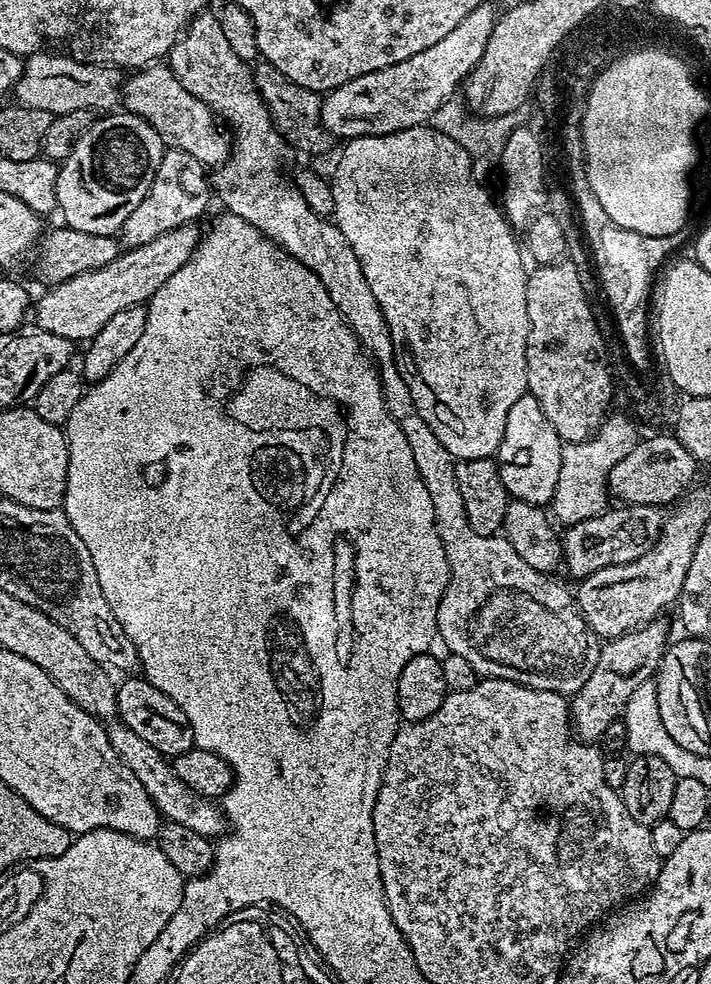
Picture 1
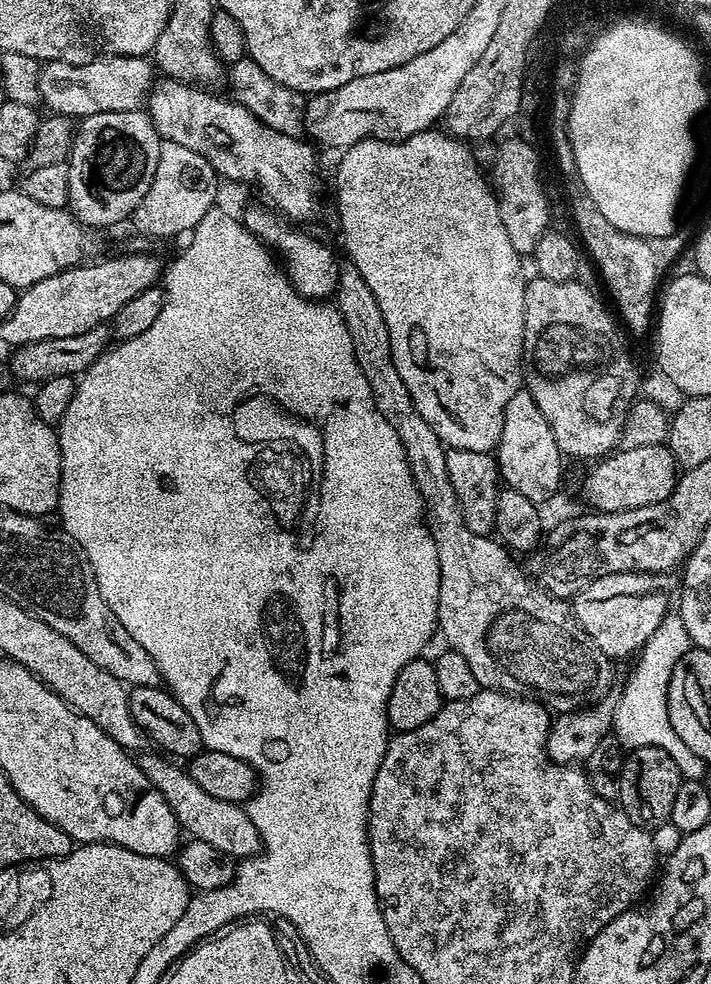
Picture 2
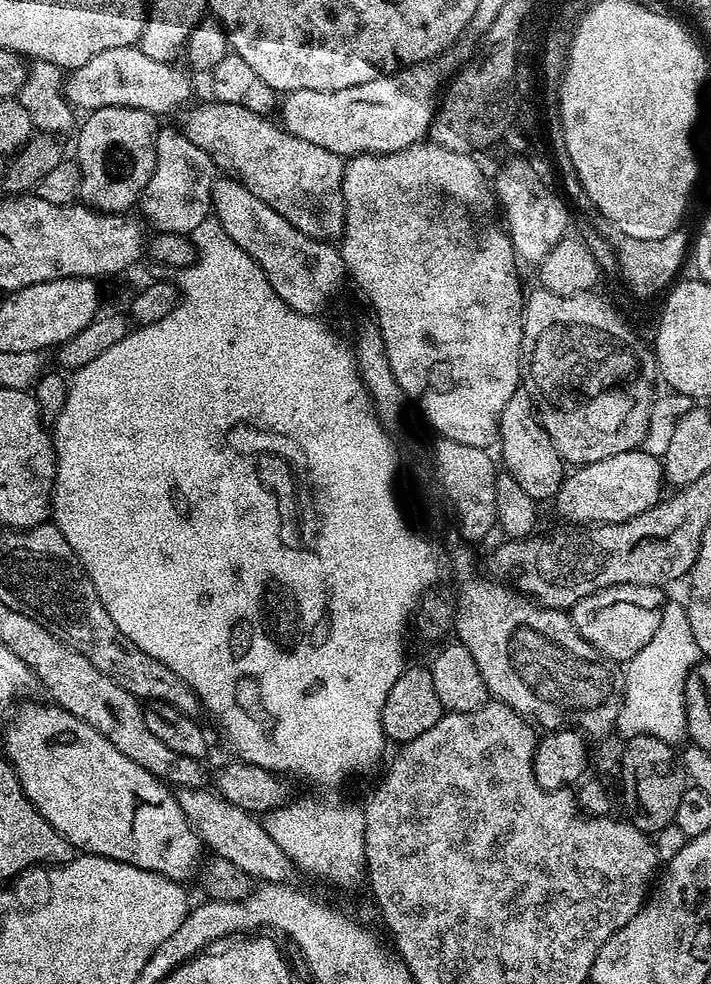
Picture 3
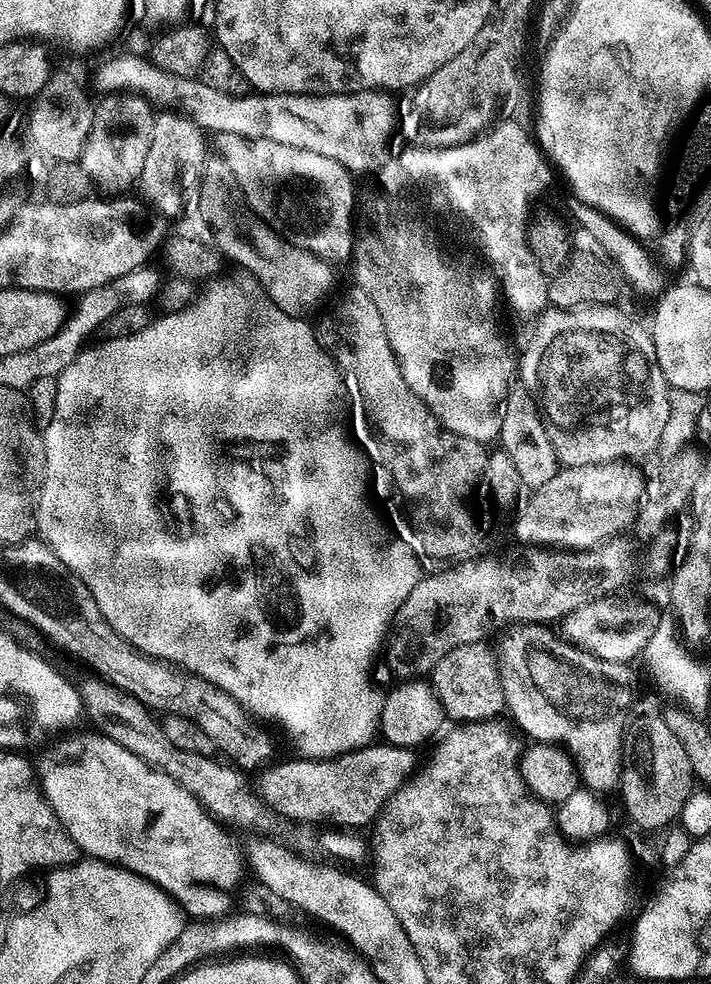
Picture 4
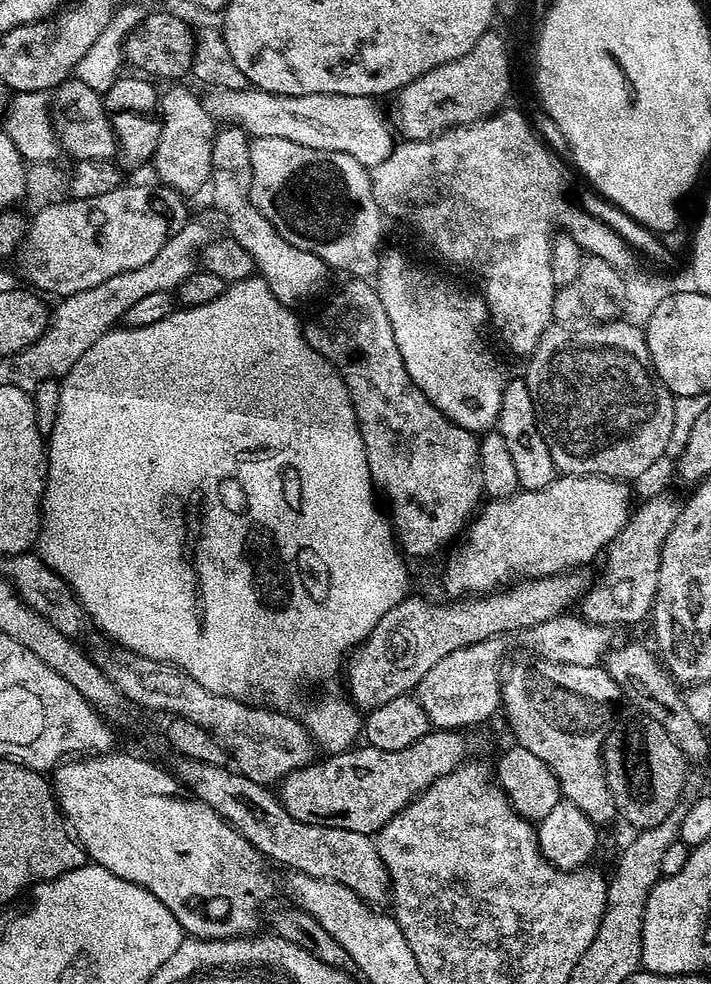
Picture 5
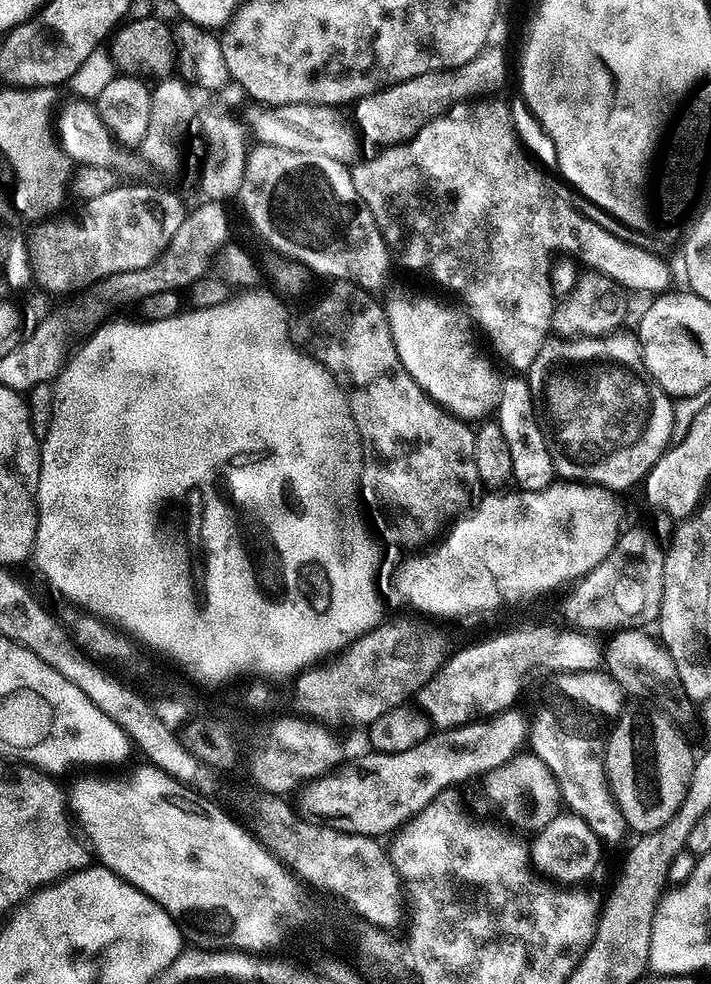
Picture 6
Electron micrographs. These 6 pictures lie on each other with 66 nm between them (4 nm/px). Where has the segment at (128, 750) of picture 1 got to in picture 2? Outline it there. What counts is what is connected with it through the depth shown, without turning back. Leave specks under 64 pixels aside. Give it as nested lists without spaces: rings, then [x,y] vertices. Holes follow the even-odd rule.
[[[155,755],[139,757],[142,774],[146,774],[146,778],[150,778],[162,798],[170,802],[170,810],[174,810],[181,829],[191,839],[210,842],[214,850],[222,850],[233,858],[247,858],[261,851],[258,830],[254,822],[250,822],[247,811],[241,805],[222,802],[222,798],[213,798],[211,794],[206,794],[206,790],[202,790],[202,786],[198,786],[198,782],[194,782],[194,778],[190,778],[181,765],[180,768],[176,765],[179,763],[173,762],[165,755]]]

